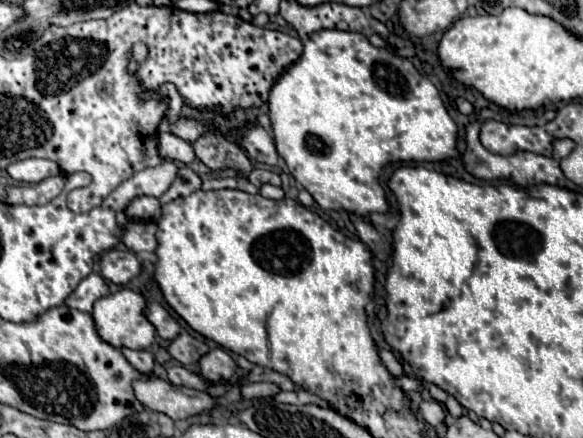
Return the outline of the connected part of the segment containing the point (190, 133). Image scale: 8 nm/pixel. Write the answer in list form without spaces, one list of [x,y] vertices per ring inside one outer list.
[[[179,118],[179,122],[173,126],[167,120],[163,120],[159,126],[159,132],[171,132],[171,134],[175,134],[187,142],[195,142],[205,130],[207,130],[207,126],[203,126],[197,120],[189,120],[189,118]]]

